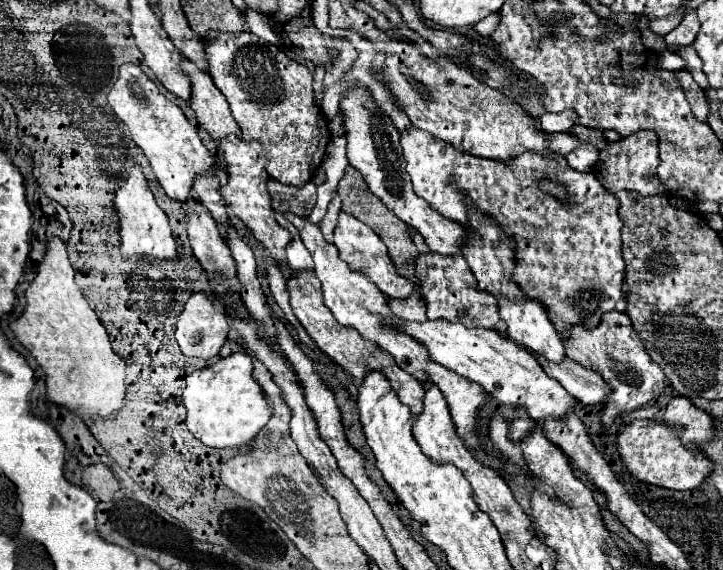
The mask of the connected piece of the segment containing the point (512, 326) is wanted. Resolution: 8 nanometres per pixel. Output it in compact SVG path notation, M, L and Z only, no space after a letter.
M505 296L499 298L499 314L507 322L507 336L517 342L519 346L525 346L529 350L535 350L537 354L543 354L551 362L561 362L563 360L563 338L555 330L555 324L551 322L549 310L533 298L523 298L523 300L507 300Z

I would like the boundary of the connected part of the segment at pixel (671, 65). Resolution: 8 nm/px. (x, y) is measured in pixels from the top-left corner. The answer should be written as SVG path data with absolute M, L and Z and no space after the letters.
M664 49L660 53L660 63L659 67L668 71L675 70L689 70L685 61L677 54L669 52L667 49Z

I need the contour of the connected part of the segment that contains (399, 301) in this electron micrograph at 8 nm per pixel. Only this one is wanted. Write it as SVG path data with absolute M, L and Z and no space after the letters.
M413 292L407 298L391 298L391 296L385 296L385 298L395 316L407 318L407 320L427 320L425 302L419 292Z

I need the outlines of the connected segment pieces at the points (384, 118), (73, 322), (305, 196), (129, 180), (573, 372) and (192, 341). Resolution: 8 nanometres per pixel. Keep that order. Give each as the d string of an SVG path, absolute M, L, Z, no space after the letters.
M351 86L345 90L339 102L339 110L345 124L345 138L347 138L347 158L349 164L359 170L367 182L367 186L375 192L375 196L391 210L395 212L403 222L411 224L421 232L431 252L439 254L455 254L457 248L463 244L463 226L443 218L437 210L429 208L425 200L421 200L413 188L411 178L405 170L405 158L399 144L399 132L393 126L391 118L379 108L379 104L373 100L369 88L365 86Z
M51 236L37 276L25 292L27 306L9 328L45 370L49 400L89 420L121 410L125 396L125 360L113 352L105 326L81 294L73 276L75 270L69 262L65 242Z
M269 178L269 194L271 194L271 206L279 212L295 212L301 216L311 214L317 201L316 186L312 181L300 188L285 186L279 180Z
M139 164L131 166L129 176L123 178L121 186L115 190L113 206L119 216L119 238L121 238L123 258L149 256L149 258L161 258L161 260L177 260L177 242L169 228L167 214L157 206L155 196Z
M537 356L537 360L549 376L561 382L567 392L583 404L603 404L605 394L611 392L605 380L601 380L601 376L589 372L587 368L581 368L581 364L569 360L567 356L565 364L549 364L549 360L541 360L541 356Z
M203 292L193 293L185 302L183 312L179 314L175 324L175 340L181 346L181 352L185 356L197 356L203 360L215 358L219 354L219 348L227 342L229 336L229 318L223 316L223 306L214 305Z

